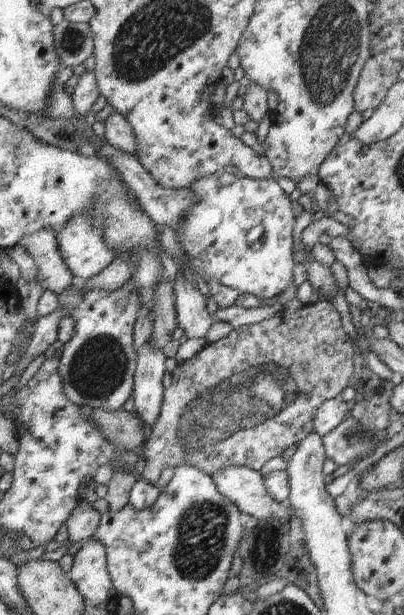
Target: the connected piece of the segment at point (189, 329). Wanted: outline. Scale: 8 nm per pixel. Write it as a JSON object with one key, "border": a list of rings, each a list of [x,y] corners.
{"border":[[[180,271],[173,284],[175,312],[178,326],[188,339],[203,338],[211,328],[213,320],[205,308],[206,298],[195,283],[189,282]]]}

